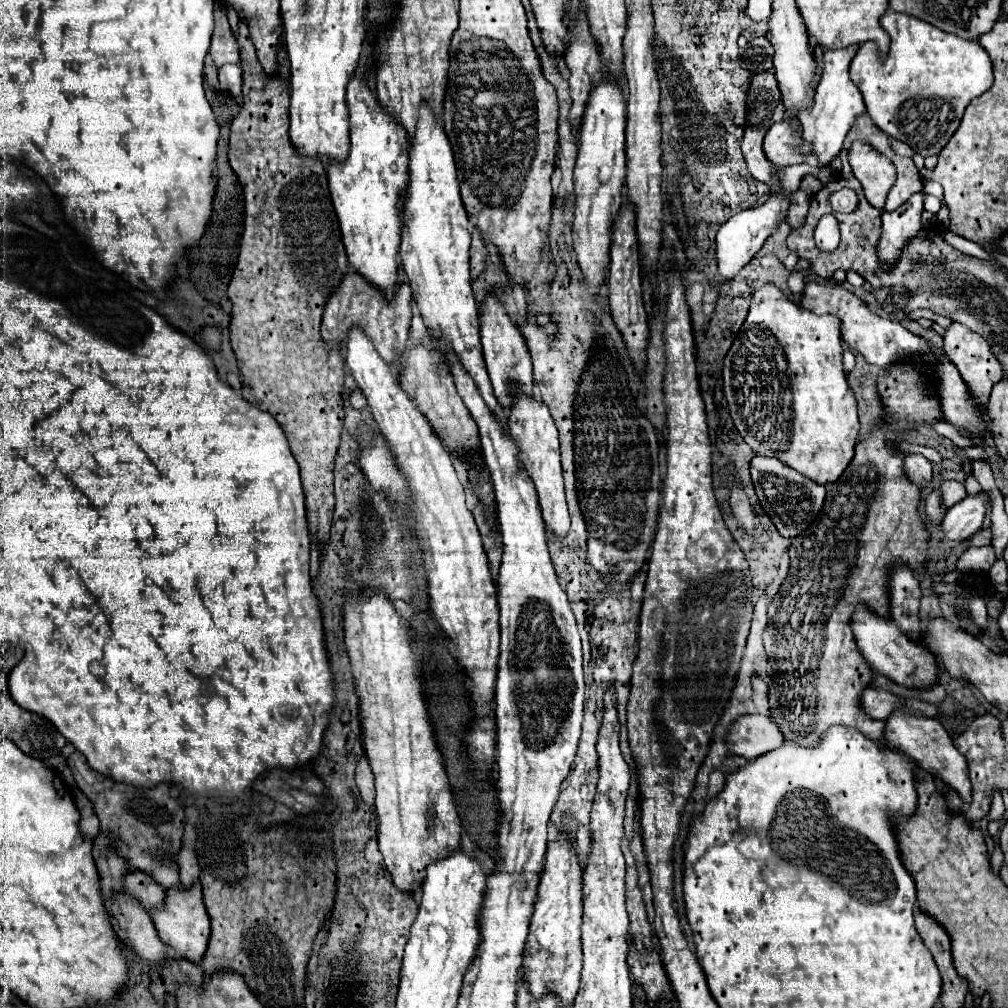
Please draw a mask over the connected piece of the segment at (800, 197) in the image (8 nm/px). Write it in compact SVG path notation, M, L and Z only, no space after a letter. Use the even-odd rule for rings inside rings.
M801 189L793 191L789 197L789 213L787 213L787 223L791 229L803 227L803 219L807 217L809 211L809 195Z

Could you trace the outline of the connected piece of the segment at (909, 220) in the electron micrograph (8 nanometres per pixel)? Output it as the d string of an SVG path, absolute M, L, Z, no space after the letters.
M915 193L903 207L893 213L883 213L883 231L879 239L879 265L883 271L889 271L903 253L903 245L911 243L921 231L921 211L923 211L923 193Z

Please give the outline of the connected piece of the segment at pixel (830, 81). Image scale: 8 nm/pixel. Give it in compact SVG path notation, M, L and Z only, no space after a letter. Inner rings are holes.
M851 45L837 51L825 51L823 53L823 77L815 91L811 109L801 113L801 125L803 125L803 137L811 143L811 153L819 159L819 167L829 167L831 161L839 155L843 139L853 125L853 121L865 113L863 97L857 89L857 85L849 79L849 65L857 53L859 45Z

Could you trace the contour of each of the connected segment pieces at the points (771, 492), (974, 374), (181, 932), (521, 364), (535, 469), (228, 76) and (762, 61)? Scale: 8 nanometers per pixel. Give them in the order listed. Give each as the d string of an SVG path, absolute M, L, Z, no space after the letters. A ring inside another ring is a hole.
M753 457L751 479L753 479L753 487L755 487L755 493L763 511L767 513L767 517L773 521L773 525L783 537L791 539L803 533L823 507L825 487L803 477L795 469L783 465L777 457Z
M953 323L943 337L943 349L947 353L947 357L951 359L951 363L955 363L959 375L963 375L963 381L967 383L967 387L971 387L971 395L975 395L975 399L979 399L979 407L987 407L989 401L989 393L991 387L995 383L999 383L999 379L1003 379L1003 369L999 365L999 361L995 359L995 355L989 351L989 345L985 339L981 339L977 333L969 331L967 327Z
M195 881L191 887L171 887L171 891L167 891L165 895L165 903L159 911L151 913L155 929L161 937L161 941L169 947L173 947L175 957L181 959L189 959L193 963L199 963L201 957L205 955L207 949L207 941L209 941L209 915L203 903L203 895L201 895L201 883Z
M489 295L483 301L479 319L481 319L481 345L483 345L483 357L487 363L487 373L491 377L497 401L501 403L501 407L507 409L507 407L511 407L511 395L515 395L515 385L521 385L523 391L527 391L527 395L533 395L531 355L529 355L527 343L525 343L519 327L515 327L509 321L505 307L497 299L497 295Z
M517 395L515 405L509 411L509 433L515 437L519 445L519 463L535 483L539 495L539 507L545 519L547 529L557 537L563 539L569 531L569 513L565 503L565 489L563 489L563 471L559 459L559 437L553 423L553 417L545 403L535 401L527 395Z
M225 64L218 71L221 91L232 97L241 95L241 67L238 64Z
M755 37L747 43L745 51L739 55L739 65L749 73L771 71L771 55L773 49L767 37Z

